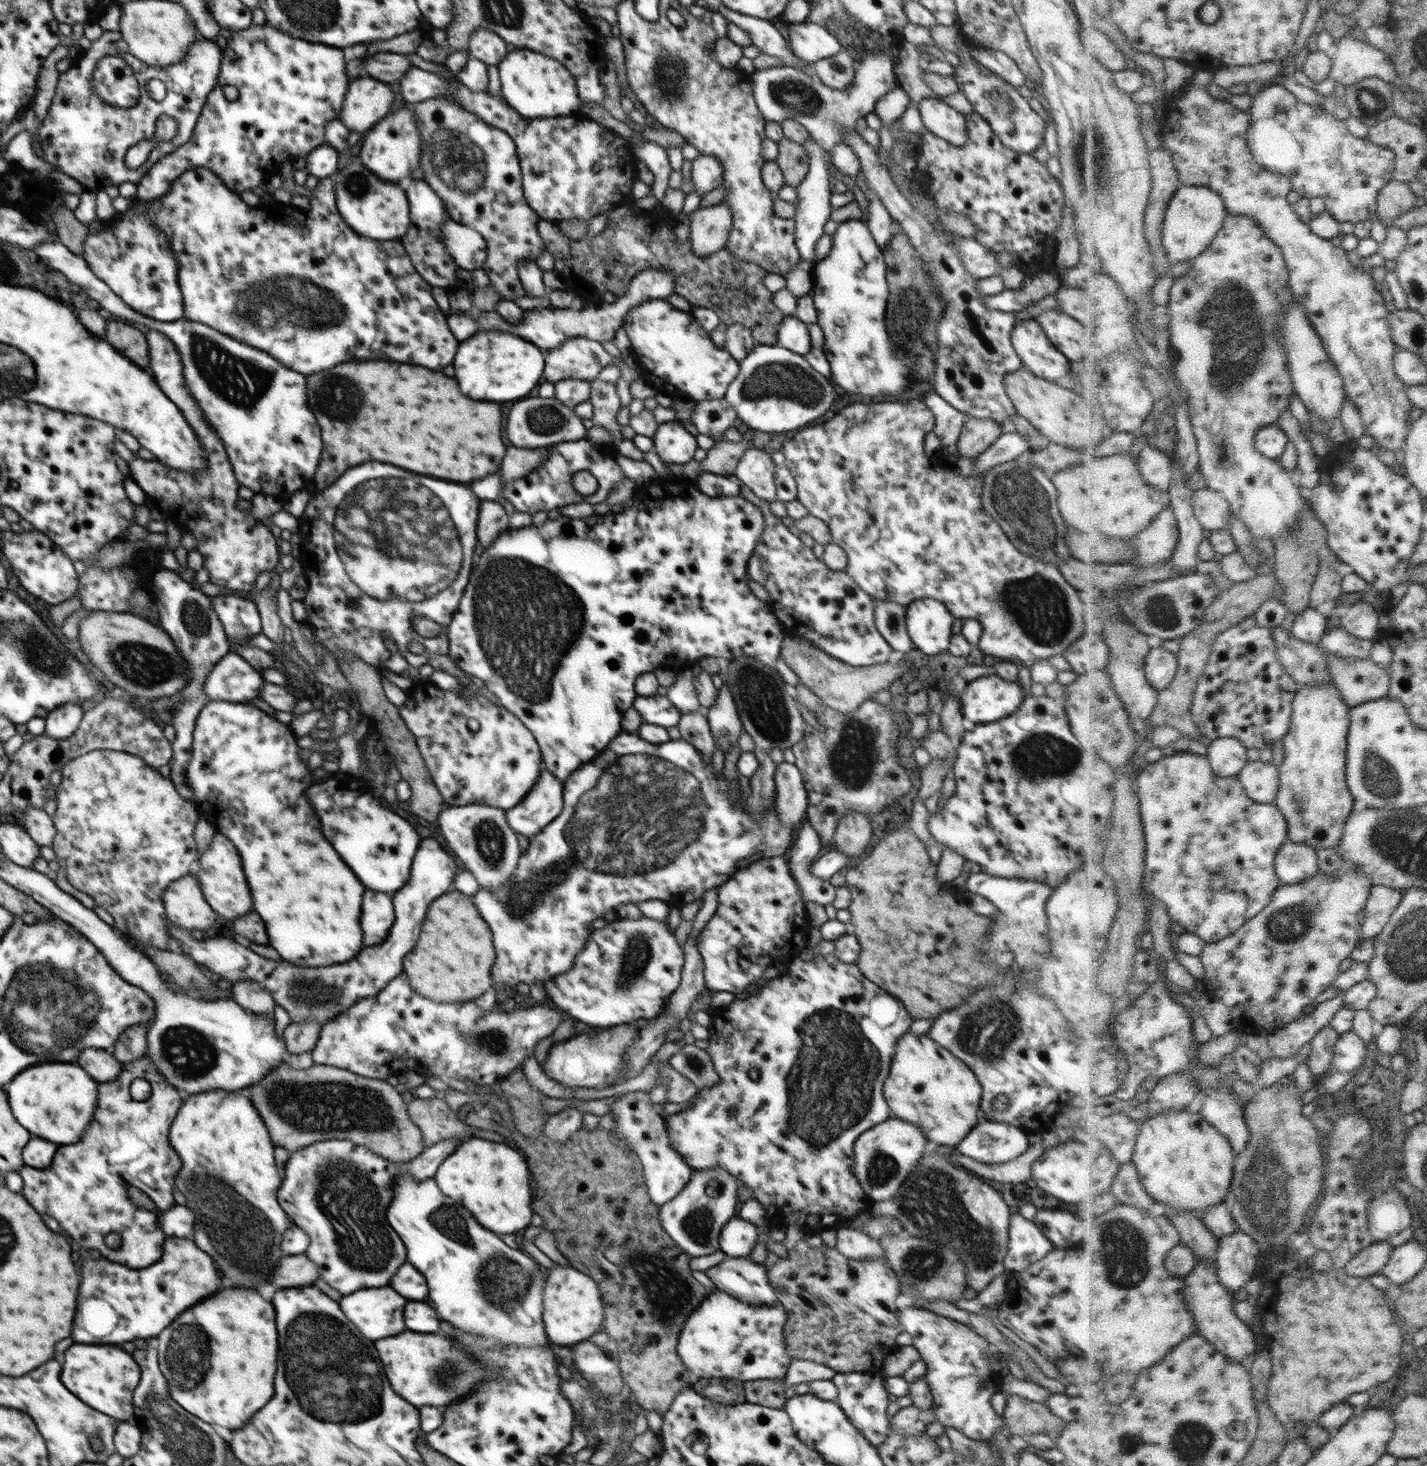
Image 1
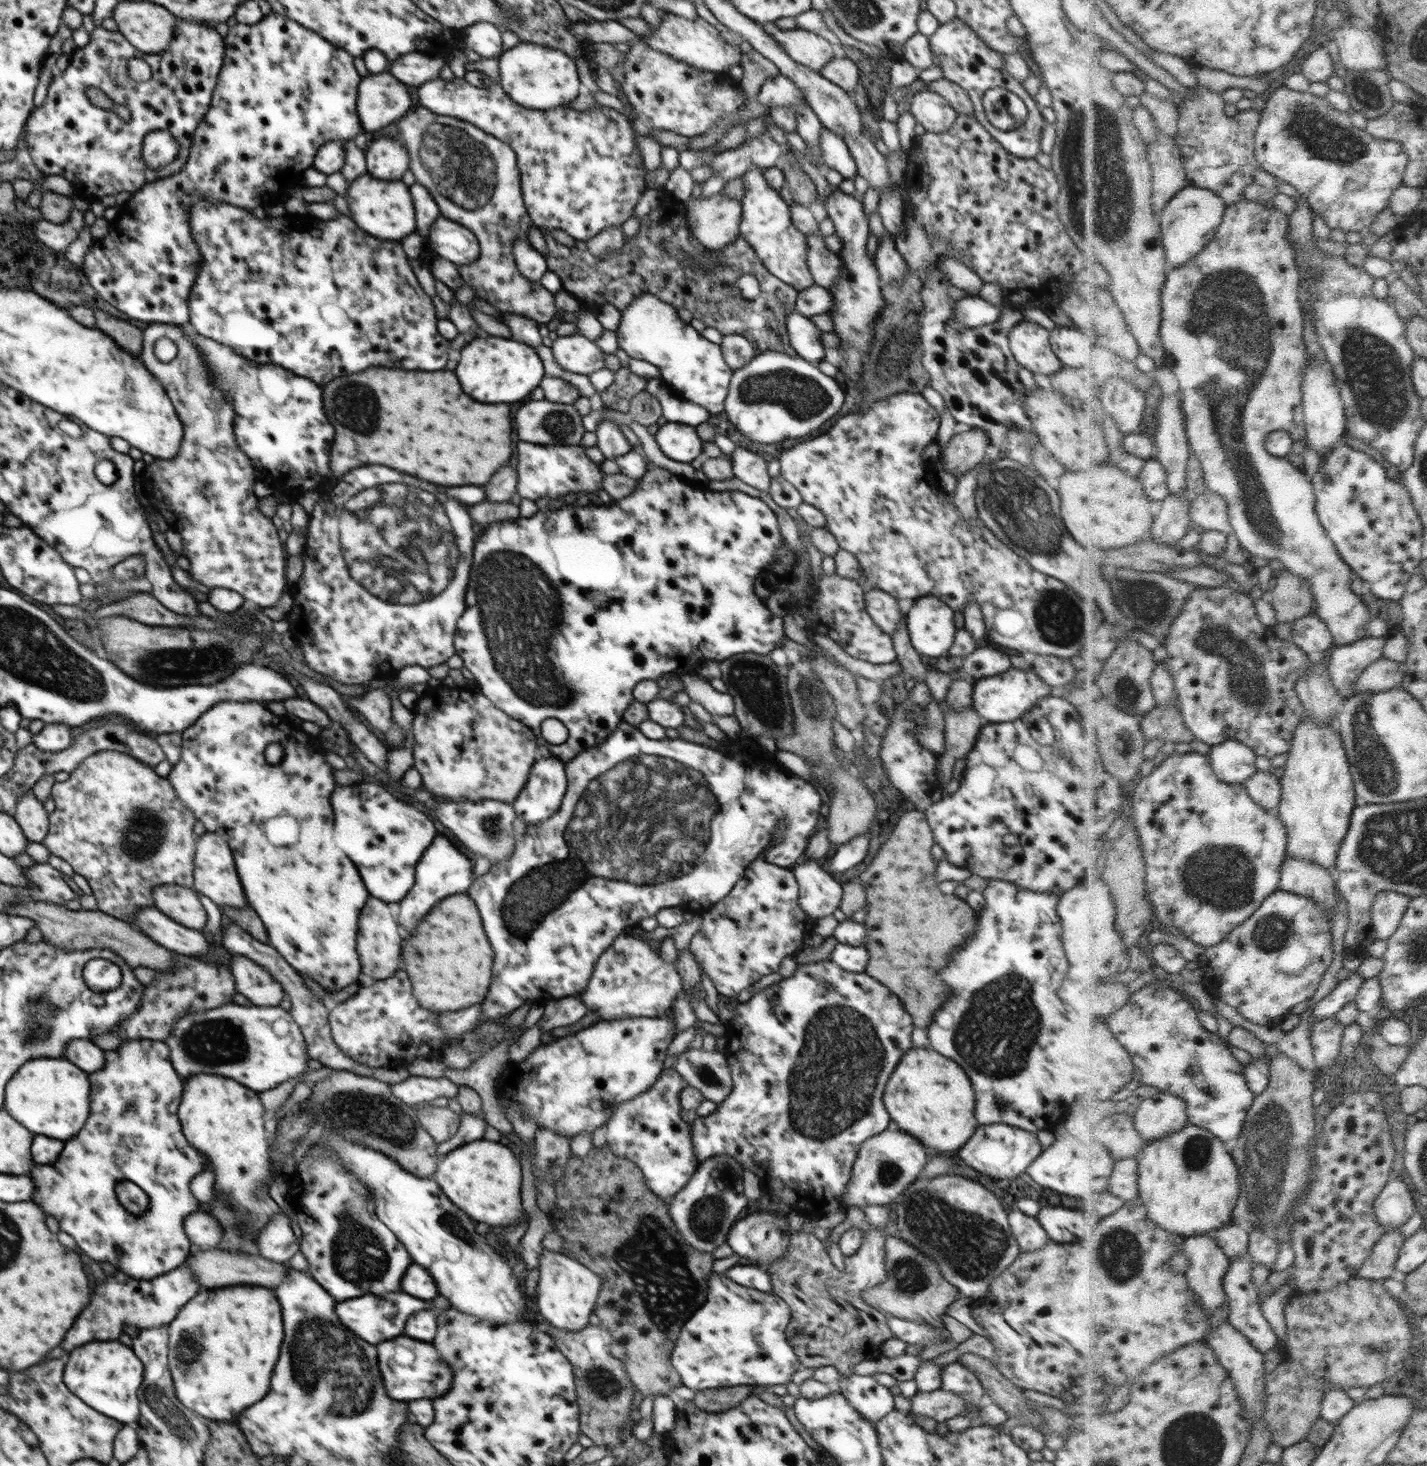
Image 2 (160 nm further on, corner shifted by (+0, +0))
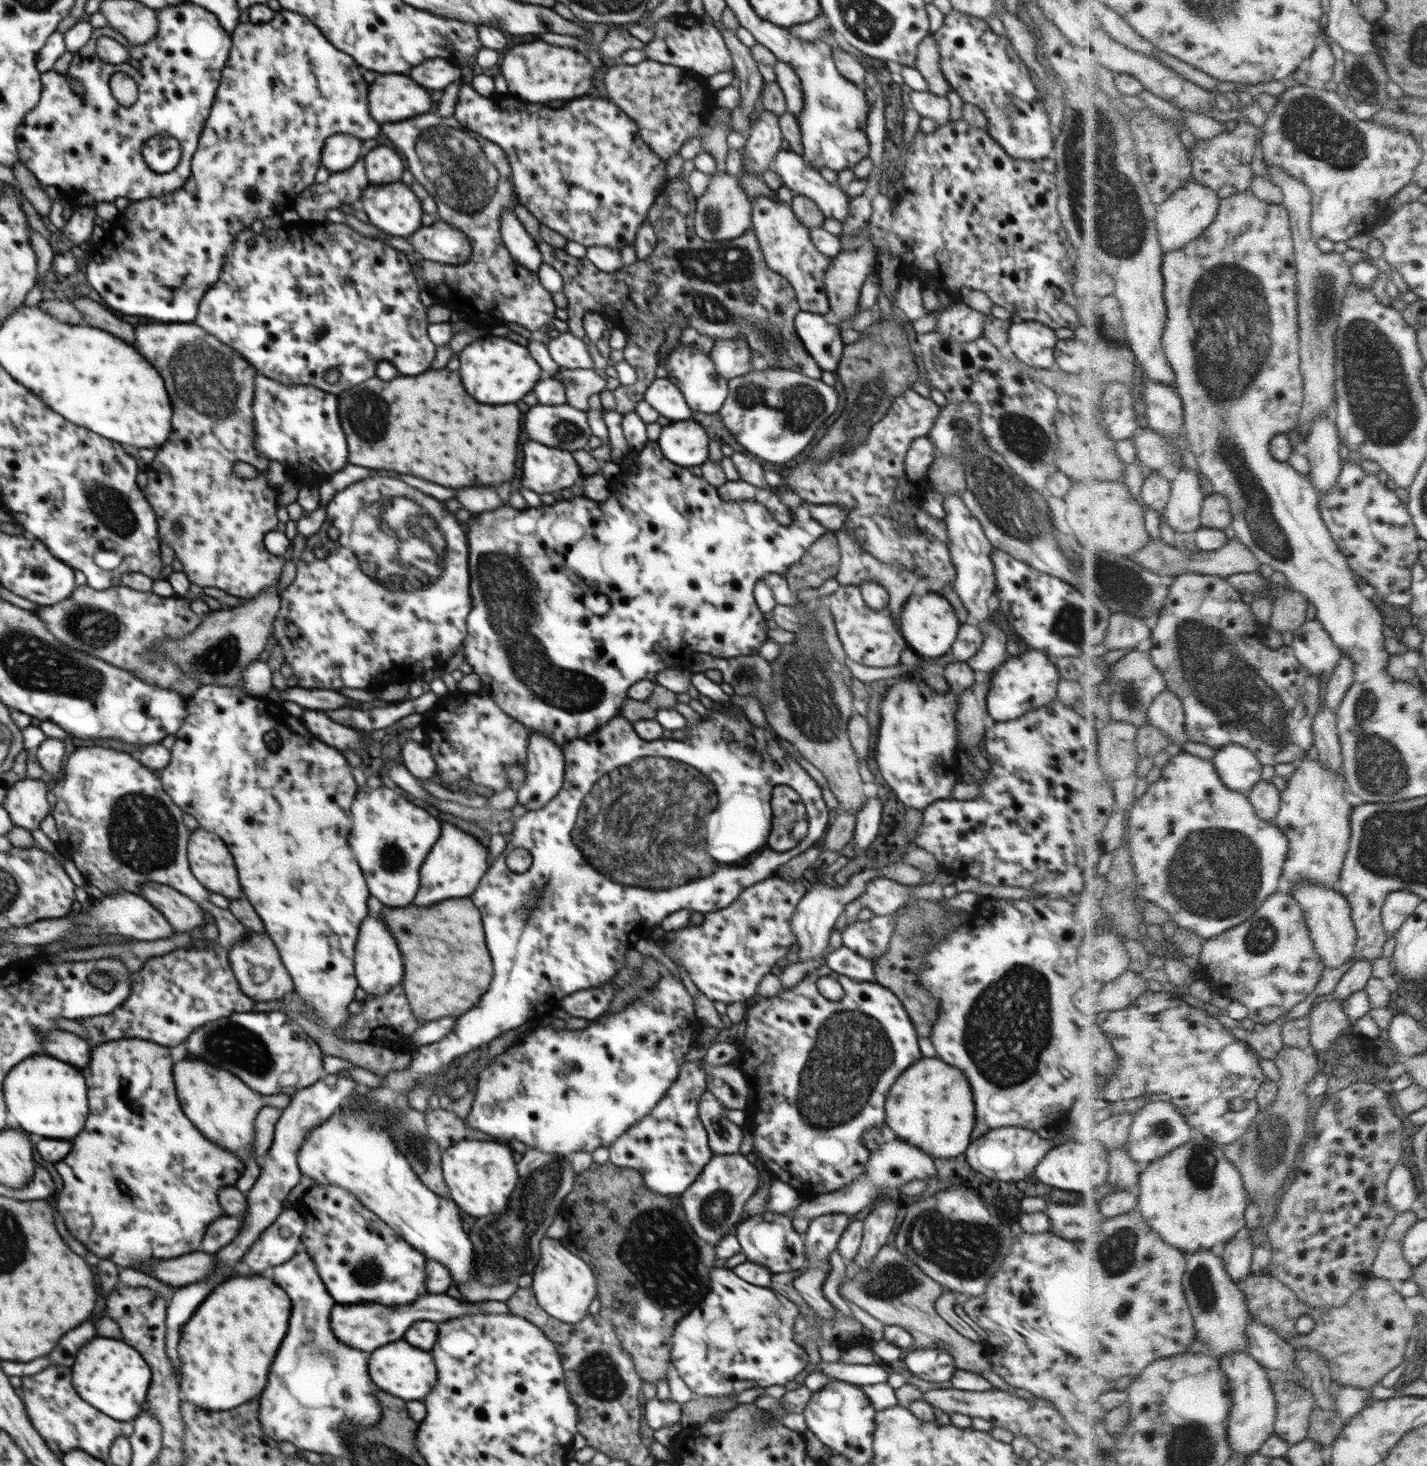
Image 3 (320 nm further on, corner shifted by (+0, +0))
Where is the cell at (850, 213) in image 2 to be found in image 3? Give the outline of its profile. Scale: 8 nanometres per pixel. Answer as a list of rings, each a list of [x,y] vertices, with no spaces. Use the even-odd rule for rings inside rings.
[[[781,149],[772,160],[772,171],[782,179],[794,194],[807,196],[824,213],[825,218],[835,218],[844,224],[849,215],[850,197],[840,185],[831,185],[812,169],[801,156]]]

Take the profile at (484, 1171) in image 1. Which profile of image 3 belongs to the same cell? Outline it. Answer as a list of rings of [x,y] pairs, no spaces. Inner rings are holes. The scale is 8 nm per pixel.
[[[471,1137],[462,1139],[441,1154],[443,1178],[446,1180],[454,1202],[470,1216],[488,1216],[502,1212],[518,1184],[516,1160],[510,1148],[494,1142],[484,1142]],[[476,1140],[476,1142],[474,1142]]]

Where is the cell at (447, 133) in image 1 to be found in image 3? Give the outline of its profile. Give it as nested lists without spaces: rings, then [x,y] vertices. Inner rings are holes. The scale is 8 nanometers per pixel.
[[[427,112],[426,114],[414,116],[411,119],[401,120],[400,122],[396,122],[396,124],[384,124],[384,126],[382,126],[382,132],[388,136],[397,150],[402,152],[402,158],[406,160],[406,164],[408,164],[408,170],[412,172],[415,180],[422,184],[422,186],[424,186],[424,188],[430,192],[430,196],[434,198],[435,203],[437,204],[437,213],[439,215],[438,220],[442,220],[446,224],[461,230],[466,235],[466,238],[471,246],[471,255],[464,264],[447,265],[435,263],[430,266],[429,262],[427,262],[425,259],[418,258],[417,268],[419,268],[420,276],[415,276],[415,278],[417,279],[420,287],[428,292],[430,296],[435,298],[435,302],[443,304],[443,306],[446,306],[446,308],[449,308],[453,312],[462,312],[466,318],[469,319],[469,322],[474,325],[494,326],[497,324],[504,324],[506,322],[516,322],[516,324],[520,324],[520,326],[523,326],[526,328],[526,330],[532,330],[532,332],[534,332],[534,330],[539,330],[541,326],[550,325],[550,322],[556,318],[554,311],[557,308],[557,306],[554,304],[552,294],[542,286],[537,272],[528,270],[528,267],[522,266],[520,263],[517,263],[514,258],[512,258],[509,250],[504,246],[500,234],[499,218],[501,212],[506,207],[511,207],[512,203],[516,203],[514,185],[512,184],[511,179],[511,168],[508,162],[508,157],[506,157],[506,154],[504,151],[502,151],[502,148],[500,148],[500,146],[497,144],[494,144],[492,141],[482,138],[482,136],[479,134],[468,130],[454,117],[440,117],[440,115],[437,113]]]

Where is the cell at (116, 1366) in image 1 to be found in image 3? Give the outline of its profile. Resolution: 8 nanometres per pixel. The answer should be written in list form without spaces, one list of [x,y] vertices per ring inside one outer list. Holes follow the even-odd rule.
[[[94,1338],[88,1346],[80,1348],[74,1368],[72,1368],[72,1384],[82,1400],[98,1408],[100,1412],[114,1420],[130,1422],[147,1402],[146,1392],[151,1383],[151,1368],[144,1358],[123,1340]]]

